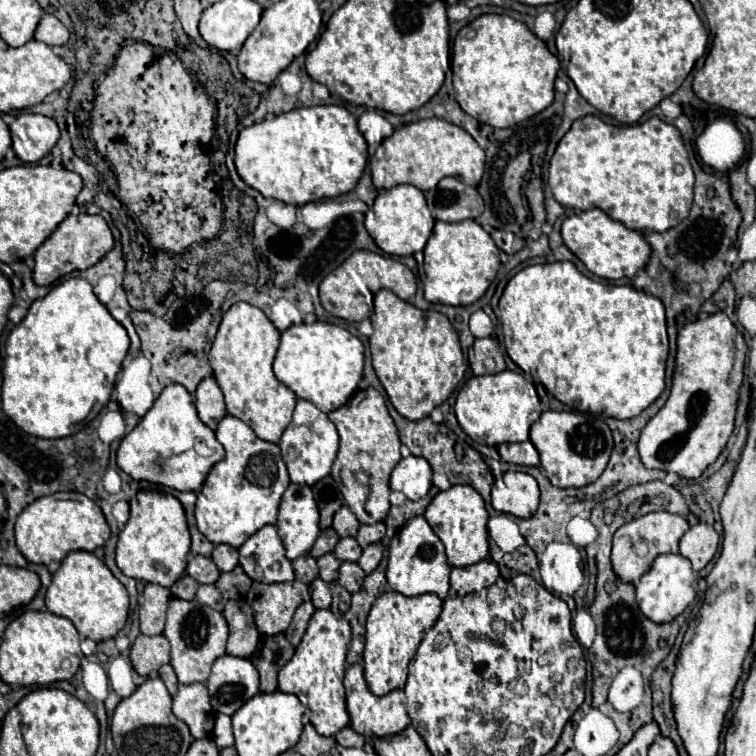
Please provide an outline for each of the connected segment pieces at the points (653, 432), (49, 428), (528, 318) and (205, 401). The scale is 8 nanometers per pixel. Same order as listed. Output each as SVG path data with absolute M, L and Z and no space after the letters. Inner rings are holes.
M716 312L706 316L704 320L690 322L678 332L678 354L676 354L676 368L672 376L670 396L662 406L662 410L646 424L638 440L638 452L646 468L658 468L694 480L710 464L716 462L716 458L720 456L722 448L728 442L728 436L734 430L734 414L738 404L738 392L744 380L746 352L748 346L742 332L738 332L738 328L730 322L730 318L724 312Z
M84 278L62 280L46 298L30 306L26 318L6 338L4 414L26 434L38 438L76 434L92 416L92 408L106 406L128 348L130 338L124 326L96 300L90 282Z
M552 262L552 264L536 264L536 266L528 266L524 270L520 270L514 278L510 278L510 282L504 288L504 294L498 302L495 310L499 323L504 334L504 344L508 356L522 368L522 371L529 374L533 378L536 385L542 384L546 386L548 392L552 392L562 404L566 404L570 410L576 412L592 412L592 414L604 414L616 420L628 420L638 416L644 408L648 408L666 388L666 380L664 380L664 372L666 372L666 358L669 354L669 339L666 336L666 316L664 316L664 304L642 292L636 290L634 286L618 286L618 284L604 284L604 282L596 282L590 280L588 276L584 276L582 272L578 272L578 268L572 262ZM558 380L566 380L568 388L564 392L556 390L556 382Z
M206 378L200 382L200 386L196 390L196 410L198 410L200 420L212 430L226 416L224 394L214 378Z

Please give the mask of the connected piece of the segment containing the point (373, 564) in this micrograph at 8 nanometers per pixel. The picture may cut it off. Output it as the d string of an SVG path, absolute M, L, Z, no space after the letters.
M376 542L376 544L370 544L370 546L364 548L358 564L366 574L370 574L370 572L374 572L378 568L380 560L382 560L382 544Z

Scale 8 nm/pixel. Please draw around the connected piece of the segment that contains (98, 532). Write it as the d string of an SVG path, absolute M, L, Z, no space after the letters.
M78 492L50 494L28 504L16 520L16 544L22 556L34 564L60 562L72 550L92 552L110 538L110 528L104 520L102 510Z

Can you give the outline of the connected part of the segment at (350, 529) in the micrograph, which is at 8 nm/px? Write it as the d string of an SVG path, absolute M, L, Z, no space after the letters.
M342 506L334 514L334 524L332 526L338 532L338 536L356 536L356 532L360 528L360 522L356 520L356 516L346 506Z

